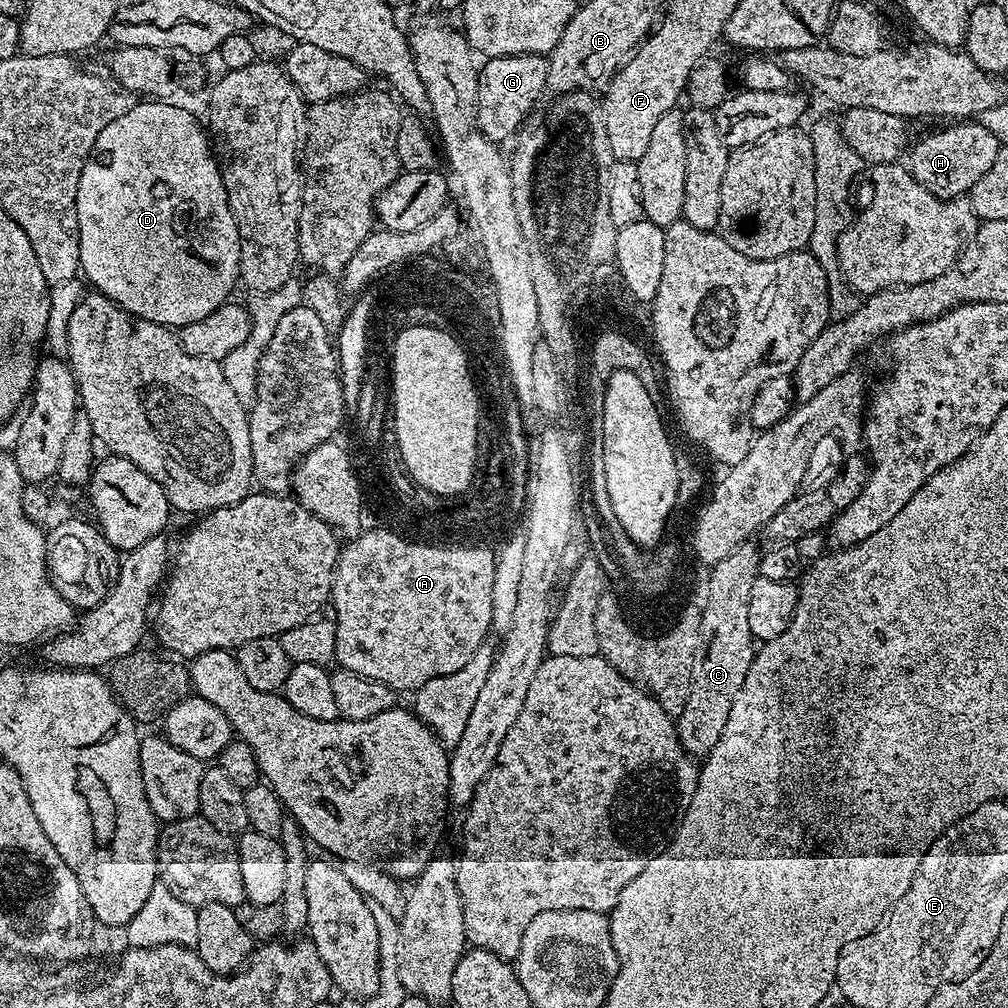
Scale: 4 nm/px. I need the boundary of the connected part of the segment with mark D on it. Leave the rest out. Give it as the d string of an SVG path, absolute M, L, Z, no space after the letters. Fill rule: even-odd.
M149 99L147 102L133 103L126 114L114 118L114 122L110 122L110 126L106 126L106 130L98 134L98 142L94 142L94 150L82 170L82 178L78 178L78 234L83 279L89 285L92 283L99 295L110 298L130 315L173 330L179 330L190 322L198 322L200 318L206 318L211 312L221 308L231 297L228 295L231 294L232 287L240 280L240 235L236 219L228 205L226 186L222 182L220 165L216 163L210 137L205 125L196 121L195 114L179 108L176 102Z

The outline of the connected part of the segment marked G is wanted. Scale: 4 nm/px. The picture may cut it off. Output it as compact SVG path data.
M522 54L521 56L494 56L479 65L478 126L482 134L493 142L508 140L524 124L532 107L545 95L548 56Z

